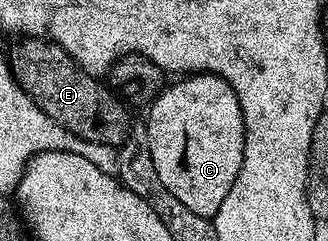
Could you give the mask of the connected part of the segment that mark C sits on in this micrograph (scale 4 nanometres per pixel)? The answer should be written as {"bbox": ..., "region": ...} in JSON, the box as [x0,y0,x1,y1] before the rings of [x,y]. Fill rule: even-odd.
{"bbox":[143,74,245,219],"region":[[[191,74],[170,81],[154,102],[149,103],[147,113],[149,115],[145,118],[143,129],[149,141],[159,184],[163,184],[163,188],[167,188],[175,200],[191,208],[195,216],[213,219],[219,212],[219,204],[223,204],[227,192],[231,192],[231,184],[235,184],[243,164],[245,125],[243,112],[239,108],[239,96],[235,96],[231,84],[217,74]]]}

